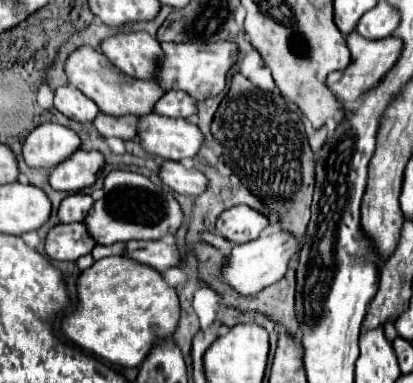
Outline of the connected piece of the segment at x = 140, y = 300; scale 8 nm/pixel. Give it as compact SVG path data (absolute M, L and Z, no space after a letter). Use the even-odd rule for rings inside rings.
M120 255L100 259L80 273L76 289L78 305L62 319L60 329L72 343L114 365L138 367L152 349L156 333L166 337L176 329L180 307L174 287L170 287L158 271L136 261ZM152 325L158 327L154 335Z

